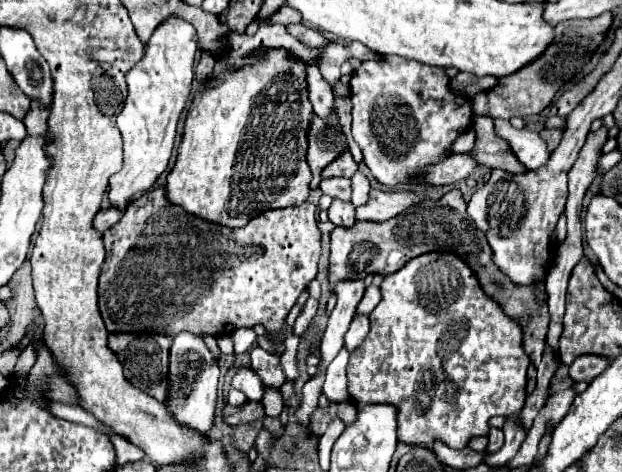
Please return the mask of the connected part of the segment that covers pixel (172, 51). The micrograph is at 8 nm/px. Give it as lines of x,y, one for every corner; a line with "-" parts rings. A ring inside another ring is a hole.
168,18
162,26
158,26
158,30
152,34
150,42
146,44
144,58
126,74
128,96
126,96
122,112
118,114
118,128
124,138
124,164
122,164
122,170
110,178
108,200
110,200
112,208
124,212
128,208
128,204
138,194
150,190
154,186
154,182
158,180
158,176
168,168
170,152
172,152
174,138
176,138
176,124
186,106
186,100
188,100
190,88
192,88
192,80
194,80
192,62
194,62
196,50
198,50
198,42
196,42
194,26
180,18

